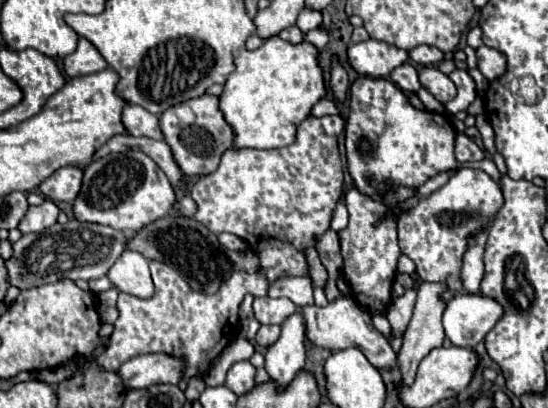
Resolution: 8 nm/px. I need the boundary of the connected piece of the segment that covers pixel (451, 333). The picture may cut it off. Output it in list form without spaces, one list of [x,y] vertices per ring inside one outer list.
[[[462,293],[448,301],[442,315],[444,333],[454,347],[474,349],[498,323],[504,309],[484,295]]]

